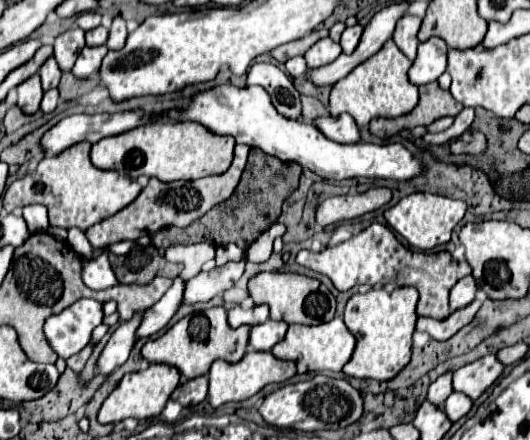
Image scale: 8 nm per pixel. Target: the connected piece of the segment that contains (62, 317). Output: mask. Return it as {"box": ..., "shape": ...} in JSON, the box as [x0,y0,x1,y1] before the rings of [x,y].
{"box":[44,298,102,358],"shape":[[[82,298],[60,314],[50,316],[44,324],[44,334],[60,358],[70,358],[90,342],[92,330],[102,324],[102,320],[102,302]]]}

